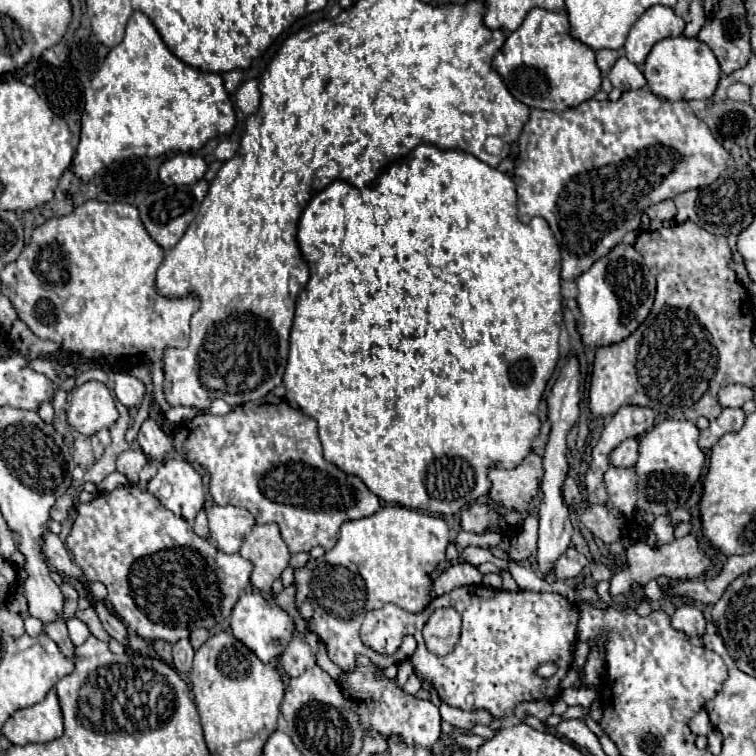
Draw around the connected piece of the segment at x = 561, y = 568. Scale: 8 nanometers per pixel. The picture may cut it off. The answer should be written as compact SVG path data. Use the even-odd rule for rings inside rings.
M573 546L557 560L557 564L555 564L555 576L559 578L559 580L573 580L573 578L577 578L581 572L583 572L583 568L587 566L587 558L583 556L583 554L579 554Z

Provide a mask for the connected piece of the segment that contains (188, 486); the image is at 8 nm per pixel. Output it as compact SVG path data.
M167 458L159 464L147 490L161 500L163 506L193 522L203 508L205 492L201 474L185 458Z

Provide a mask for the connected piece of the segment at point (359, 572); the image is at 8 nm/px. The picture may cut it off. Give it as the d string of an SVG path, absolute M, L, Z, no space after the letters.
M383 506L373 516L345 522L333 550L325 552L319 560L309 560L305 568L295 570L295 600L297 604L309 602L315 608L311 628L323 638L329 658L339 668L353 668L357 654L367 654L379 668L411 658L417 648L413 636L407 635L393 656L381 656L363 644L359 626L365 612L389 602L409 612L421 612L431 602L431 574L445 558L447 544L449 526L441 516L403 506Z

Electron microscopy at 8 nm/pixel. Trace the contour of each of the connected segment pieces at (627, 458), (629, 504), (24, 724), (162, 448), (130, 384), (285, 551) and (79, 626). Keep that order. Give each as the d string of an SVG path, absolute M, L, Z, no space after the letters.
M629 438L621 442L613 454L611 454L611 464L613 466L633 466L639 456L639 438Z
M609 468L605 472L605 486L613 506L623 514L631 516L637 502L637 472L633 468Z
M51 690L45 700L17 710L3 724L3 736L11 744L31 744L31 742L49 742L63 734L61 706L55 690Z
M147 418L141 424L137 442L139 442L139 446L143 448L145 454L149 454L149 456L153 456L157 460L165 460L165 456L173 450L171 438L161 430L161 426L153 418Z
M115 374L115 396L127 408L137 408L143 402L145 384L129 374Z
M275 522L255 524L253 532L247 536L241 556L255 564L251 574L251 584L261 592L271 592L271 584L287 568L291 552L281 538L279 526Z
M71 618L67 622L67 628L69 628L69 638L71 638L71 642L75 646L81 646L89 638L89 634L91 634L89 628L87 628L87 624L83 624L79 618Z

